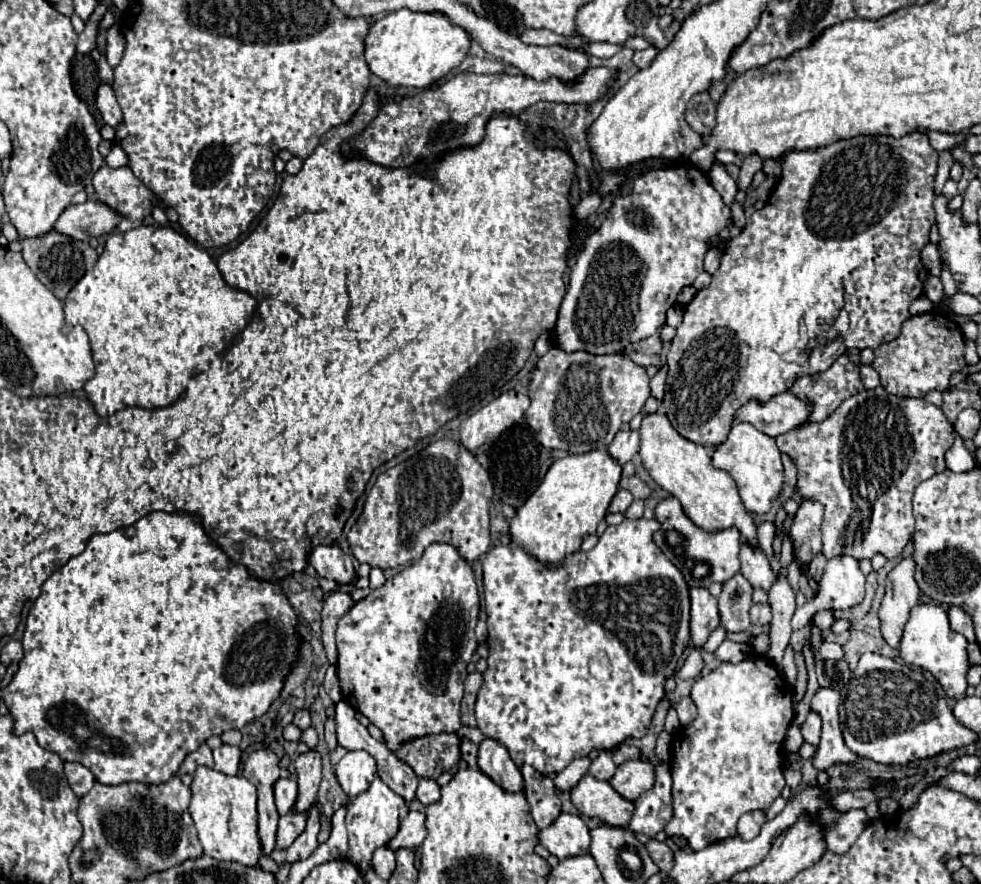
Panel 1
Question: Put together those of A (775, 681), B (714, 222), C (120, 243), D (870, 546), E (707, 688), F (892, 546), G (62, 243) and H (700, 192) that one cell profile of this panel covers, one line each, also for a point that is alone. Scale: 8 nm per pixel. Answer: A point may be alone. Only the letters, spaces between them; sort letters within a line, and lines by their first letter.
A E
B H
C
D F
G

